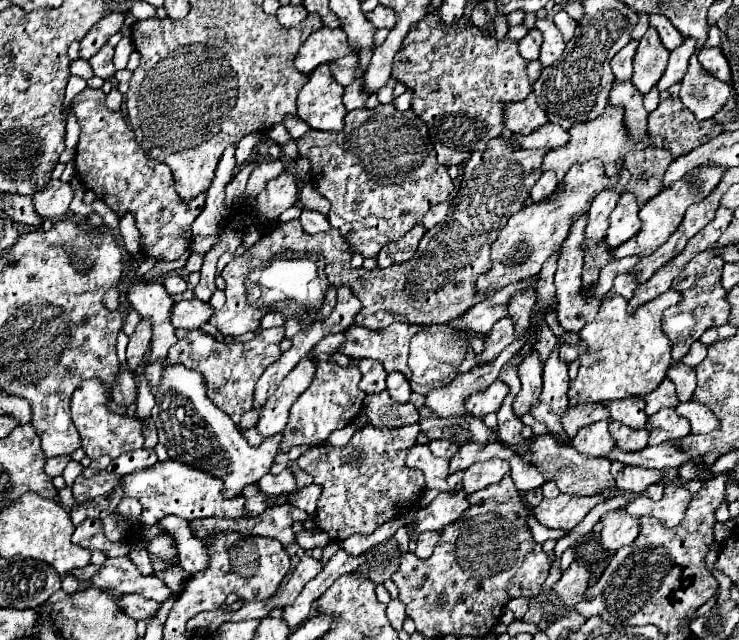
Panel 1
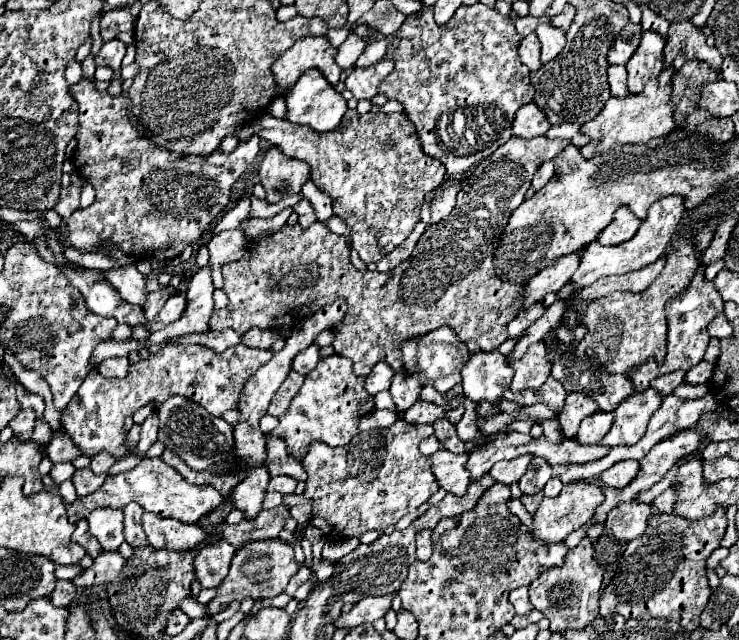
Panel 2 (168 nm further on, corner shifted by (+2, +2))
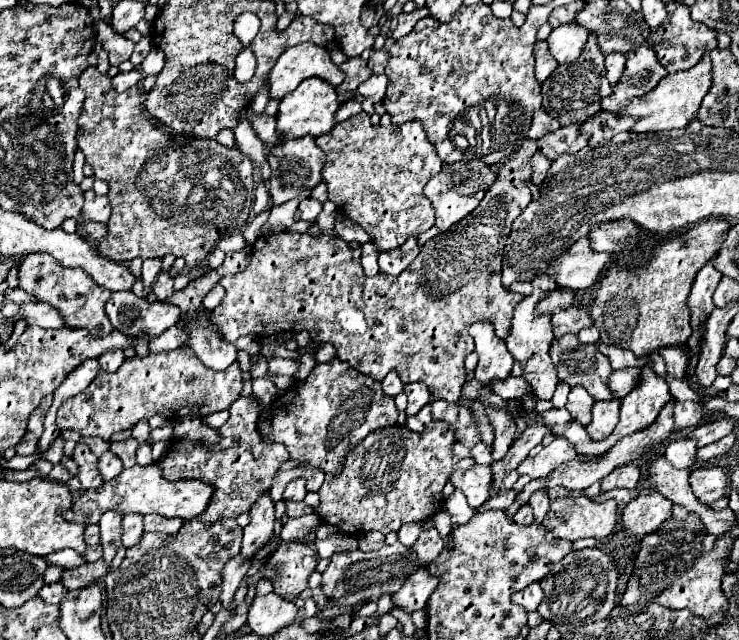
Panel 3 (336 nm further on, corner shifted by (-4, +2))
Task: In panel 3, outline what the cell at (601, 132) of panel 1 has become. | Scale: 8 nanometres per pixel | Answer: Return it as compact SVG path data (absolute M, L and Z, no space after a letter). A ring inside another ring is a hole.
M706 52L702 60L684 72L674 72L662 78L662 82L646 96L636 98L630 106L626 106L620 116L634 116L638 122L634 124L634 132L662 132L672 128L684 128L690 124L692 118L696 118L702 98L708 94L712 86L712 60Z

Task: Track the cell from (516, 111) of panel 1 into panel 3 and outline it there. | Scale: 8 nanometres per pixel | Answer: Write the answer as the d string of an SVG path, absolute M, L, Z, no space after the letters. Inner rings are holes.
M536 110L534 112L534 118L532 118L532 126L530 126L530 132L528 132L528 138L530 140L538 140L554 130L558 130L560 124L558 120L554 120L552 116L548 116L544 110Z

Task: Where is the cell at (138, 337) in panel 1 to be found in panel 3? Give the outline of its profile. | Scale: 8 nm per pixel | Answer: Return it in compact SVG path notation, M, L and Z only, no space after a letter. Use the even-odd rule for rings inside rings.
M160 272L158 278L156 278L156 282L154 282L154 286L152 286L152 290L154 290L154 294L156 294L160 300L166 300L166 298L172 296L172 292L174 292L172 284L174 284L174 280L172 280L170 272Z

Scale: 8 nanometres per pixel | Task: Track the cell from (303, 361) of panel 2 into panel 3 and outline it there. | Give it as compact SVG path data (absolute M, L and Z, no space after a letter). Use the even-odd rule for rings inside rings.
M272 358L272 360L268 360L268 372L270 372L270 376L278 376L278 374L294 376L296 370L298 370L298 364L292 358Z

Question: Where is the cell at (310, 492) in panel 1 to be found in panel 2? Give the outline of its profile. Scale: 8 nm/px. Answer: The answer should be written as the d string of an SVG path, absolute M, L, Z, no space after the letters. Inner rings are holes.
M284 494L284 504L288 506L292 518L298 522L300 528L304 528L310 522L312 512L312 500L300 496L300 494Z

